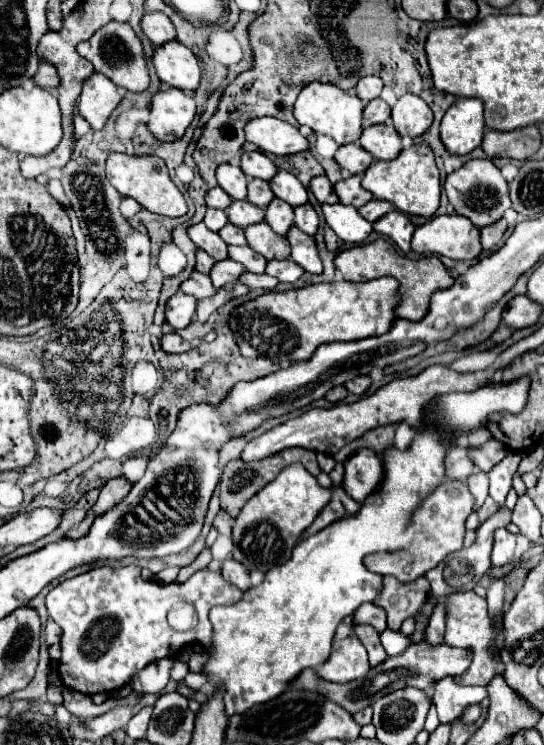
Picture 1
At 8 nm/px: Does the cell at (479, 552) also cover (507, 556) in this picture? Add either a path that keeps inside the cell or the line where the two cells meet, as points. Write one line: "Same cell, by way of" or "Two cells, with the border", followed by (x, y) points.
Two cells, with the border (492, 567), (490, 555), (493, 547), (493, 534), (495, 533), (495, 530), (497, 528), (507, 527)

